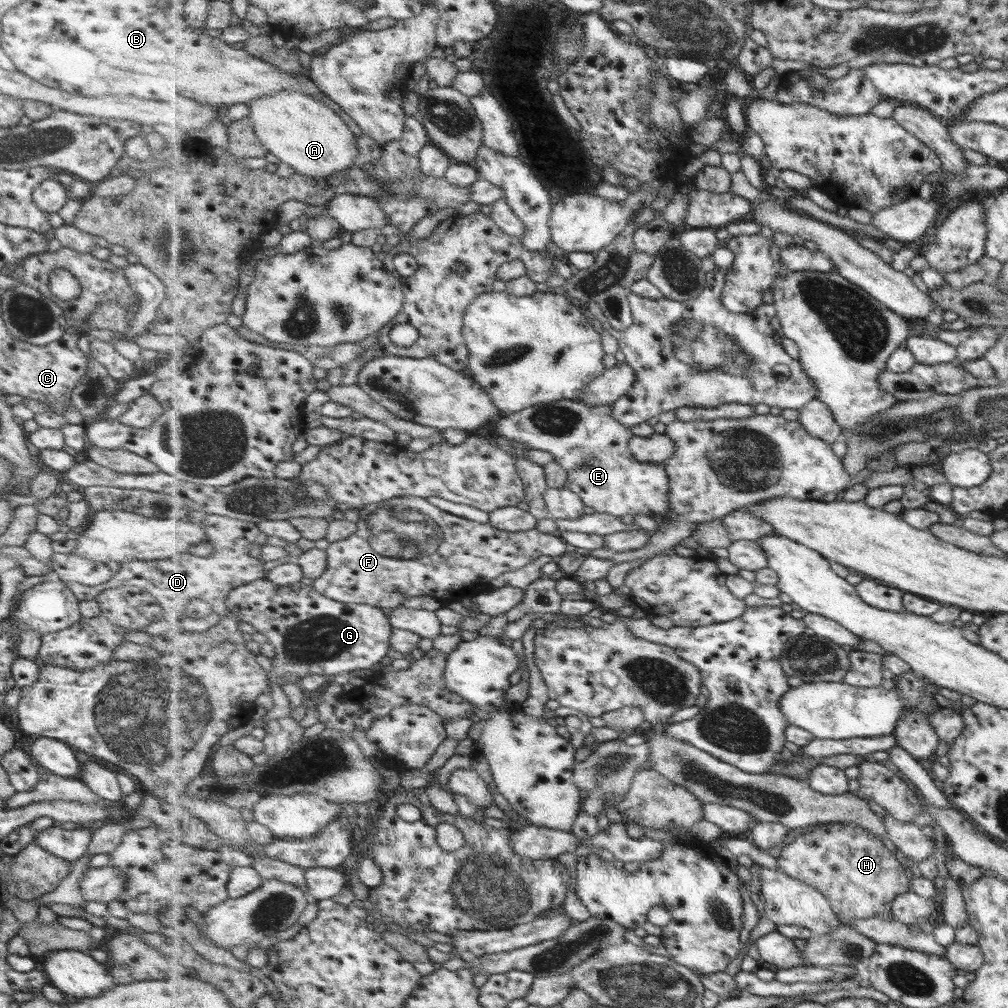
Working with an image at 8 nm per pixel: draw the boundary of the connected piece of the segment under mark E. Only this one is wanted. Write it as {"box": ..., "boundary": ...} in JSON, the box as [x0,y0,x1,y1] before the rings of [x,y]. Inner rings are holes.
{"box":[488,399,672,519],"boundary":[[[561,399],[556,402],[537,404],[523,411],[508,414],[488,426],[491,436],[501,436],[535,450],[546,450],[555,456],[556,461],[568,472],[565,487],[578,494],[583,502],[595,512],[613,514],[619,518],[627,514],[660,514],[663,519],[672,512],[669,493],[670,476],[662,463],[646,463],[636,459],[629,443],[634,439],[631,430],[613,417],[613,406],[589,406],[585,403]]]}

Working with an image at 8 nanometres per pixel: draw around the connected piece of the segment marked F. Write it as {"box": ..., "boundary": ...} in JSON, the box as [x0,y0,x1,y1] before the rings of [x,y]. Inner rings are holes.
{"box":[312,496,571,611],"boundary":[[[419,496],[395,497],[367,504],[359,508],[358,513],[357,532],[330,543],[326,549],[327,571],[316,578],[312,585],[321,594],[337,599],[339,602],[370,604],[384,611],[396,609],[413,596],[420,596],[426,600],[435,599],[445,607],[451,602],[463,602],[465,598],[473,600],[475,595],[487,593],[493,589],[493,580],[502,574],[525,568],[543,555],[556,560],[571,549],[571,545],[557,535],[547,534],[536,528],[521,532],[501,530],[490,522],[475,522],[445,510],[439,510],[438,506]],[[392,502],[401,502],[401,504],[392,504]],[[402,504],[407,504],[407,507]],[[408,508],[415,508],[421,512],[427,510],[427,514],[435,522],[443,524],[443,528],[438,527],[436,523],[433,526],[433,522],[431,525],[430,520],[428,525],[426,522],[417,523],[429,517],[412,510],[407,512],[407,516],[410,513],[415,522],[409,522],[406,519],[402,520],[403,522],[397,520],[400,523],[392,526],[391,524],[395,524],[395,518],[403,516],[401,511]],[[426,528],[431,530],[431,536],[437,543],[443,541],[439,546],[439,552],[431,554],[431,558],[425,558],[425,560],[403,560],[420,559],[423,556],[420,550],[424,549],[426,552],[426,543],[429,540],[425,534]],[[395,532],[401,532],[403,536],[395,536]],[[397,538],[407,542],[414,541],[415,548],[419,550],[402,551],[403,547]]]}

